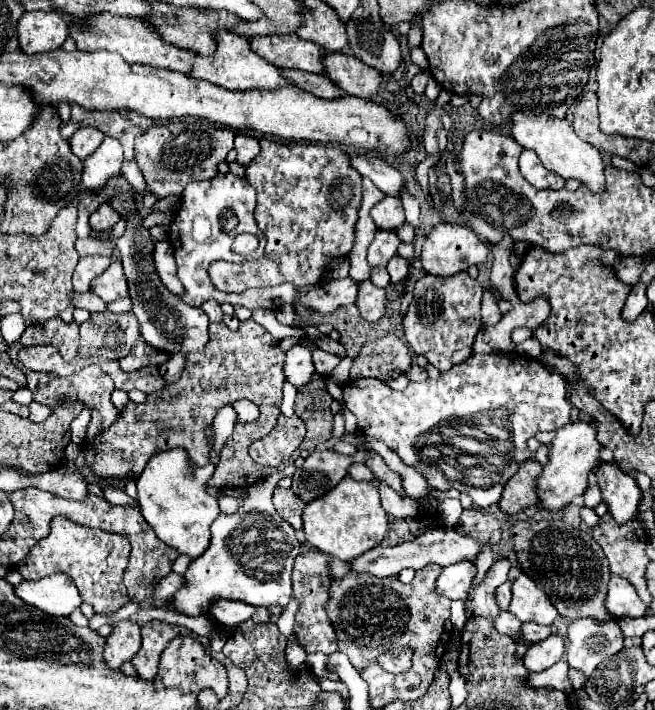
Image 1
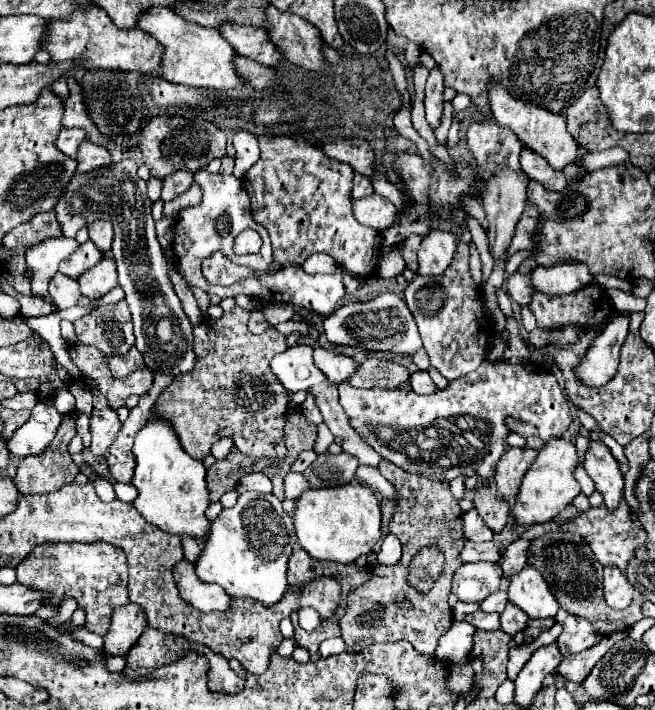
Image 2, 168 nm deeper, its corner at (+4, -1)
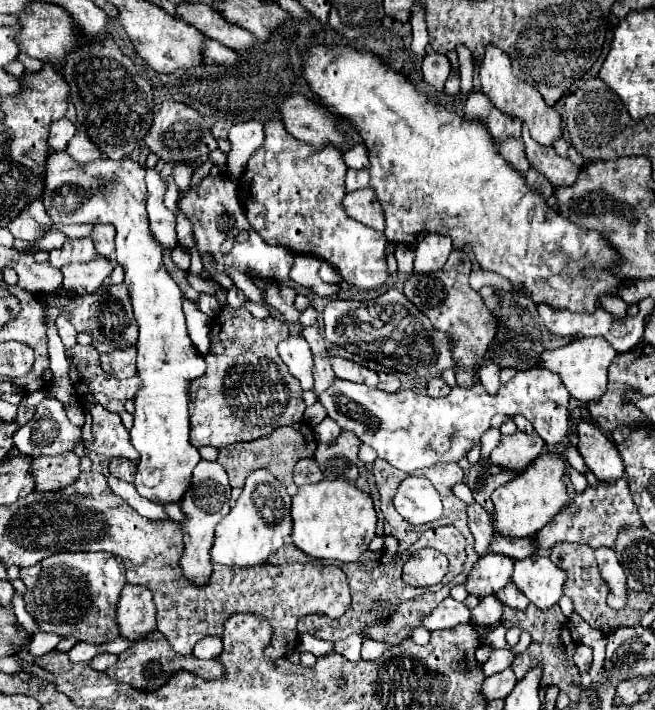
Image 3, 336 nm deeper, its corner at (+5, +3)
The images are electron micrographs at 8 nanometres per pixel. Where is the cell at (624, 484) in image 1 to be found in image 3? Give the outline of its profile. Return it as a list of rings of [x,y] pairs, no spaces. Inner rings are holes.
[[[580,420],[578,426],[576,426],[576,432],[578,432],[578,450],[586,462],[586,466],[596,474],[598,480],[604,480],[604,482],[610,482],[610,480],[616,480],[620,476],[624,476],[624,464],[622,464],[622,458],[620,458],[620,452],[614,444],[614,440],[602,432],[598,426],[594,426],[592,422],[588,420]]]

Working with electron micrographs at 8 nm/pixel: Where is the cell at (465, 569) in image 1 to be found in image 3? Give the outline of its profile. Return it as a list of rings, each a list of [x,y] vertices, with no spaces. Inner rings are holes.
[[[488,552],[470,570],[466,590],[478,598],[496,594],[512,580],[512,572],[514,572],[514,560],[510,556]]]

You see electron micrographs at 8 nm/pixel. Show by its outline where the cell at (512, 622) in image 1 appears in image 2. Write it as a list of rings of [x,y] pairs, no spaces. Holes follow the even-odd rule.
[[[477,610],[469,616],[465,616],[467,622],[471,622],[475,628],[479,630],[499,630],[501,628],[501,622],[499,622],[499,614],[495,612],[483,612],[483,610]]]

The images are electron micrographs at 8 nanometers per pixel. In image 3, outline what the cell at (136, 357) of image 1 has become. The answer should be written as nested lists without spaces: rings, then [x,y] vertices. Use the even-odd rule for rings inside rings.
[[[126,348],[126,350],[114,350],[100,354],[100,366],[104,372],[108,372],[114,378],[130,378],[136,376],[136,348]]]

